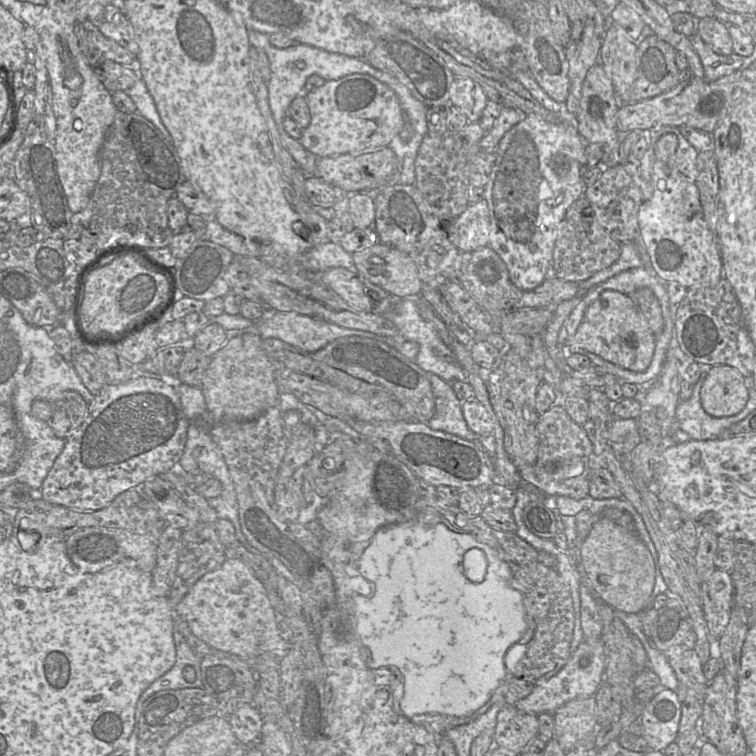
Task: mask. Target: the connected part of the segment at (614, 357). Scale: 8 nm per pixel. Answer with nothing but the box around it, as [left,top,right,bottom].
[572,290,656,372]

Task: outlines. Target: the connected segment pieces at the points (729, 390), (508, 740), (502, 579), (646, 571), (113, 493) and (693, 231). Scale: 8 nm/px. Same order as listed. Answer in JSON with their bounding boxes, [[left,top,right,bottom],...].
[[700,365,749,418],[494,704,539,755],[350,520,528,719],[581,518,655,613],[36,376,187,512],[638,133,723,289]]

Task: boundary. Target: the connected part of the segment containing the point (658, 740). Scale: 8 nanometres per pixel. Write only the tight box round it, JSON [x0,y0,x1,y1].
[640,689,682,751]

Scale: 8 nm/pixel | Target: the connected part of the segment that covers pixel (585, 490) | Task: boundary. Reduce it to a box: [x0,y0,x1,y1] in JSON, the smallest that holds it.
[521,402,593,499]

